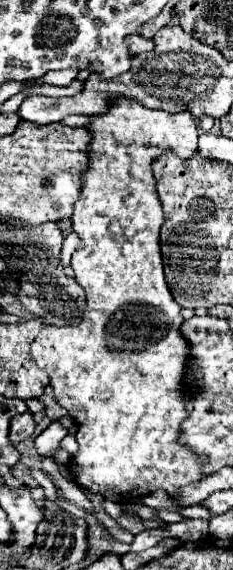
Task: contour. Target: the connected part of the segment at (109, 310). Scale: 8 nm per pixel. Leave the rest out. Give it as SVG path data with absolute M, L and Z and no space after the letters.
M127 98L115 100L107 112L99 116L91 116L91 132L89 170L83 176L81 196L73 204L71 216L73 232L81 238L71 268L77 274L77 284L85 290L85 314L75 326L45 326L31 344L31 358L49 374L57 402L67 408L79 426L75 434L79 450L69 462L73 464L69 466L73 482L81 490L127 504L159 488L175 494L181 486L203 478L199 456L191 454L191 450L183 448L177 440L179 426L187 418L183 400L187 342L183 342L179 334L179 326L183 324L181 306L173 300L165 284L159 250L159 230L165 218L151 170L151 164L165 150L177 152L181 160L193 158L199 132L193 116L187 112L169 114L163 110L149 110Z

